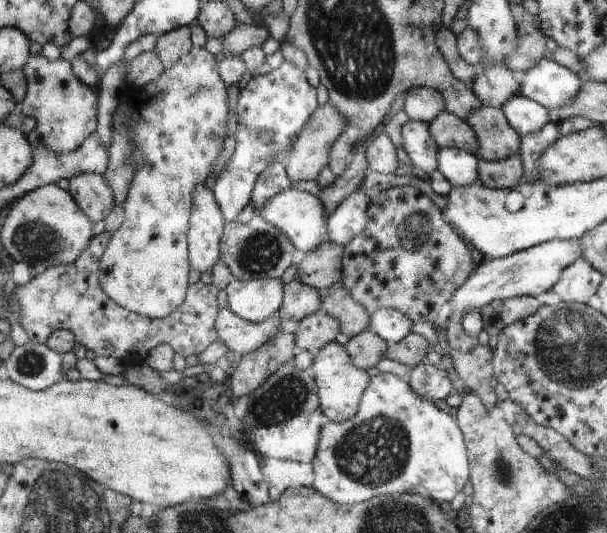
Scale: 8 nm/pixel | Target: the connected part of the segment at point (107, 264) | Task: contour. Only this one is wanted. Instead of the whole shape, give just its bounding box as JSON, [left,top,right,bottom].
[100,47,229,319]

